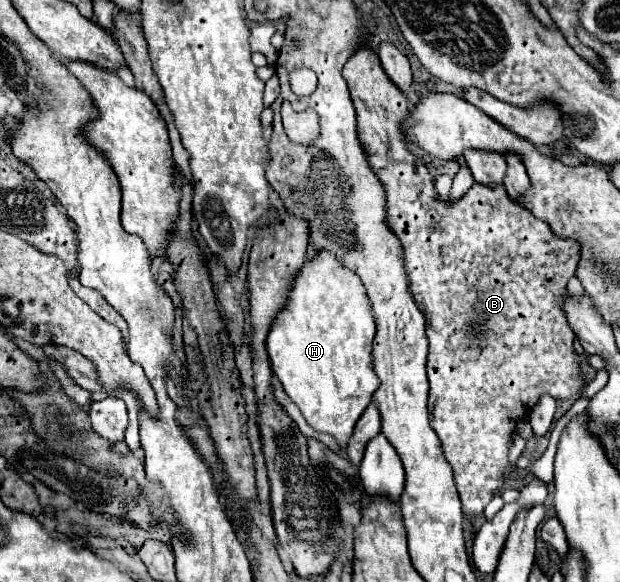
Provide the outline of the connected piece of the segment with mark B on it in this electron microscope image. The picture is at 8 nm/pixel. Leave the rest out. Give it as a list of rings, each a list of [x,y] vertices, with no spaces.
[[[363,46],[359,48],[359,52],[355,52],[351,56],[351,60],[347,60],[345,68],[343,68],[343,76],[349,84],[351,90],[351,98],[357,110],[357,130],[359,130],[359,140],[365,144],[365,150],[369,154],[369,162],[371,168],[377,172],[379,180],[383,180],[385,192],[387,192],[387,218],[393,228],[393,232],[401,238],[401,244],[405,248],[403,260],[405,260],[405,268],[407,268],[407,276],[409,276],[409,284],[411,284],[411,292],[413,298],[419,306],[419,310],[423,312],[425,320],[427,320],[427,338],[429,338],[429,356],[427,356],[427,376],[429,376],[429,384],[431,384],[431,392],[429,392],[429,400],[431,400],[431,426],[435,430],[435,434],[441,440],[441,448],[443,448],[443,456],[445,460],[451,464],[453,474],[455,474],[455,486],[463,504],[463,514],[469,520],[481,518],[485,506],[499,494],[499,490],[505,484],[505,476],[511,474],[511,470],[519,470],[517,464],[513,464],[509,460],[509,450],[511,450],[511,440],[515,434],[515,428],[519,422],[523,422],[525,416],[529,416],[529,412],[535,408],[535,404],[539,402],[541,396],[549,394],[555,400],[567,400],[571,396],[575,396],[583,386],[585,386],[585,376],[581,372],[581,356],[575,352],[573,342],[575,342],[575,334],[567,322],[567,314],[563,310],[565,304],[565,294],[567,294],[567,282],[575,276],[575,268],[577,268],[577,260],[579,260],[579,248],[577,242],[573,240],[565,240],[565,238],[557,238],[553,236],[551,228],[547,222],[535,218],[527,208],[519,206],[517,202],[509,200],[509,196],[505,196],[503,186],[501,188],[485,188],[483,184],[473,184],[469,188],[467,194],[463,194],[459,200],[441,200],[437,190],[435,190],[435,182],[427,170],[427,166],[421,162],[421,158],[417,158],[411,150],[409,150],[409,140],[405,136],[403,124],[409,118],[409,102],[405,98],[405,94],[385,76],[381,62],[377,58],[377,54],[371,50],[371,46]]]

